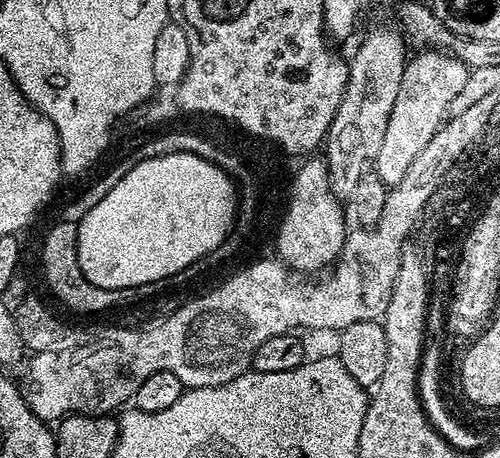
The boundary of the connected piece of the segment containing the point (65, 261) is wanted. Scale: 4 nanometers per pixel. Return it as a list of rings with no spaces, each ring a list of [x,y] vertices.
[[[57,221],[44,235],[44,244],[40,247],[40,267],[44,270],[44,279],[52,290],[52,295],[64,307],[77,311],[80,315],[100,315],[111,307],[124,307],[132,303],[136,295],[140,299],[148,299],[154,291],[153,284],[141,287],[128,287],[124,291],[95,287],[82,273],[82,265],[78,265],[78,245],[76,244],[77,224]]]

